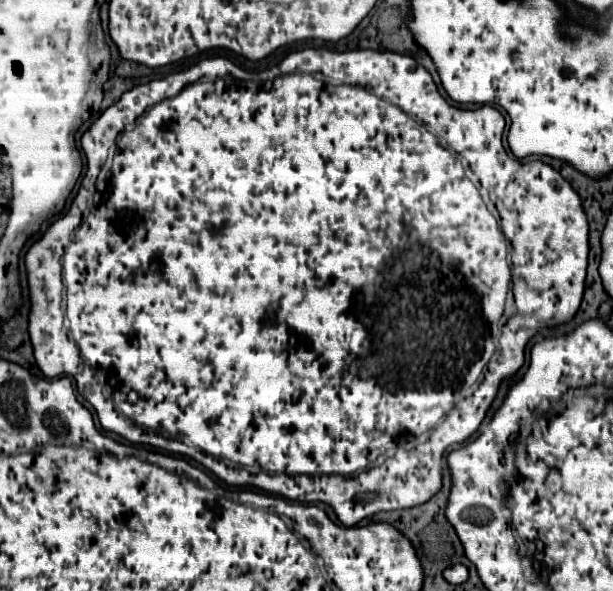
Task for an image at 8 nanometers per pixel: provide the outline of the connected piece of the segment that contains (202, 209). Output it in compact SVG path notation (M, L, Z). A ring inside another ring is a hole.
M305 47L290 53L278 67L274 67L268 73L262 73L262 75L272 75L272 79L248 79L246 71L236 67L228 59L222 59L222 57L206 59L206 61L202 61L202 63L198 63L198 65L186 69L186 71L180 71L180 73L168 75L166 79L152 81L152 83L146 83L146 85L138 85L138 87L126 91L120 97L120 101L116 101L112 107L108 107L84 131L84 135L82 135L82 149L86 153L88 171L86 171L86 175L82 179L80 191L78 191L76 199L72 201L70 209L60 219L56 219L52 225L48 225L48 229L44 231L42 237L46 237L46 245L42 245L42 239L38 239L26 253L26 273L28 273L28 289L30 289L28 333L30 333L30 341L32 341L32 349L34 349L34 359L36 359L38 367L40 367L40 371L46 377L72 375L76 379L76 383L78 383L80 395L96 409L100 425L106 431L118 433L120 437L128 439L130 443L144 443L144 445L152 445L152 447L168 451L168 453L180 453L180 455L192 457L194 461L202 463L206 469L210 469L218 479L222 479L228 485L258 487L258 489L276 493L276 495L292 499L292 501L302 501L302 503L316 503L316 501L328 503L336 511L336 515L342 521L342 525L352 527L352 525L360 523L364 517L370 517L370 515L380 513L380 511L394 511L394 509L408 509L408 507L422 505L430 497L434 497L434 493L438 493L438 489L442 489L442 457L444 457L444 451L448 447L456 445L456 443L464 443L468 437L472 437L478 431L478 427L484 421L492 401L496 399L496 391L500 389L502 381L514 377L518 373L518 369L524 365L524 349L526 349L528 341L538 331L542 331L544 327L550 329L550 327L568 323L576 315L576 311L578 311L578 307L582 303L584 285L586 285L584 281L586 281L586 265L588 265L588 221L586 221L586 213L584 213L584 207L582 207L582 201L580 201L578 193L572 189L572 185L554 167L550 167L548 163L542 163L542 161L520 161L520 159L514 159L512 155L506 153L506 149L502 147L504 117L494 107L484 105L484 107L472 111L472 109L458 109L458 107L448 105L444 101L444 97L438 93L430 73L410 55L400 55L400 53L392 53L392 51L372 49L354 49L346 51L346 53L338 53L338 51L322 49L322 47ZM112 145L116 145L116 153L112 157L112 167L104 169L104 163L108 159L108 151L110 151ZM490 201L496 205L496 209L498 209L498 213L502 217L502 229L498 225L498 220L488 210L486 203ZM124 213L128 213L128 215L132 213L132 215L126 219L126 217L122 217ZM506 237L508 237L508 241L512 245L512 255L510 255L510 263L512 263L512 293L514 293L514 299L516 299L516 309L518 311L504 325L504 331L500 335L500 355L496 359L492 359L492 355L496 353L496 343L494 343L494 337L496 337L496 331L498 331L496 325L498 325L498 319L504 313L506 293L508 293L511 283ZM62 277L66 281L66 319L68 319L68 327L64 327L64 321L62 321L62 315L60 315ZM474 377L484 377L484 379L476 387L476 391L472 391L468 395L468 389L476 383ZM222 457L226 457L230 461L236 461L240 465L226 465L226 461L222 461ZM242 465L258 467L258 469L246 469Z

